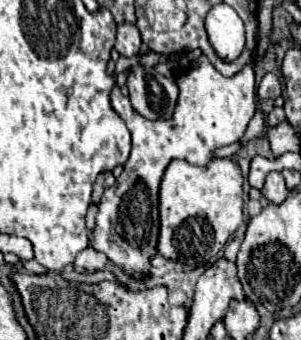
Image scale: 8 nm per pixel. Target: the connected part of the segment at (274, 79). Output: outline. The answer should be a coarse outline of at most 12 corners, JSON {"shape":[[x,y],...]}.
{"shape":[[266,73],[258,85],[260,99],[276,99],[280,95],[280,79]]}

